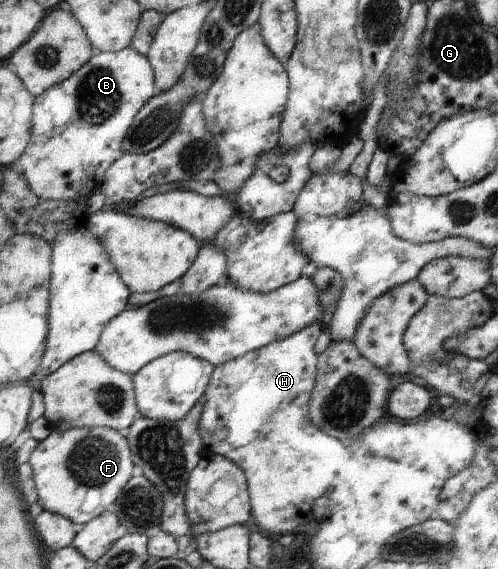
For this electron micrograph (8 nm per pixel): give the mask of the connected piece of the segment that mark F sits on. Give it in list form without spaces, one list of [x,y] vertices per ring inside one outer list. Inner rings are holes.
[[[110,428],[53,430],[46,439],[39,441],[28,463],[33,469],[37,503],[47,512],[61,515],[79,528],[118,499],[130,481],[135,465],[128,440],[118,430]]]

